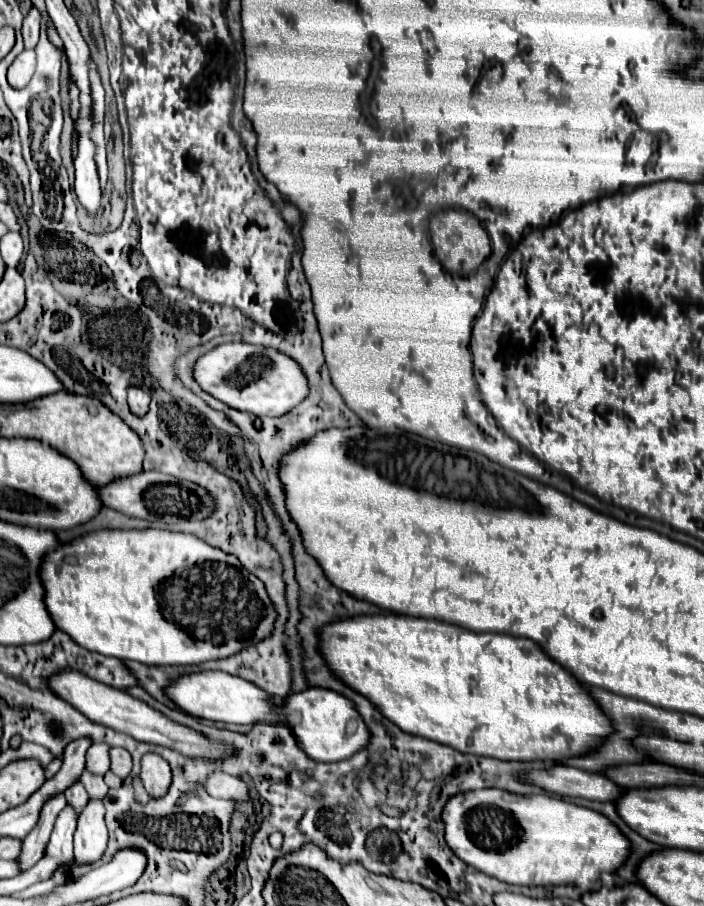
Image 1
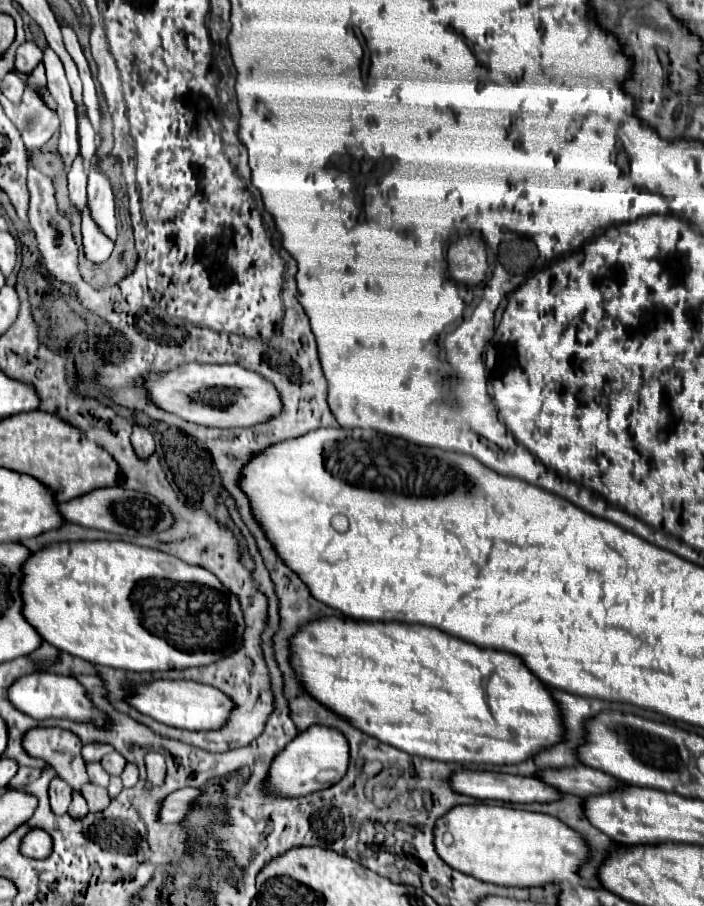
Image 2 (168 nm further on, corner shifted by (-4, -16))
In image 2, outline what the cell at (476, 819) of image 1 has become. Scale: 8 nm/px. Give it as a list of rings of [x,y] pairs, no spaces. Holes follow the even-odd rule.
[[[492,804],[454,806],[440,816],[434,828],[434,846],[438,856],[464,874],[482,882],[500,886],[544,886],[552,880],[564,880],[576,874],[588,858],[588,848],[580,834],[554,816],[516,810]]]

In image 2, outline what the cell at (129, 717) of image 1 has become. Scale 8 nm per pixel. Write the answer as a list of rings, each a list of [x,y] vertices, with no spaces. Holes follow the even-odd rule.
[[[32,672],[20,676],[20,680],[16,680],[8,688],[8,698],[14,708],[32,716],[34,720],[68,718],[74,722],[94,722],[98,726],[104,724],[104,714],[94,708],[94,704],[86,698],[86,690],[82,688],[82,684],[72,676],[60,676],[52,672]]]

